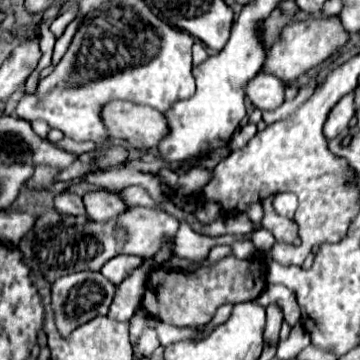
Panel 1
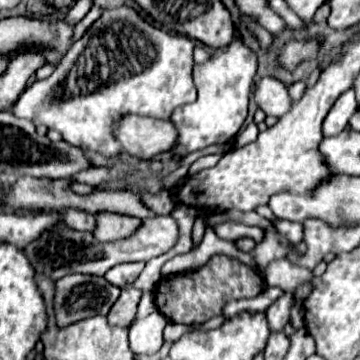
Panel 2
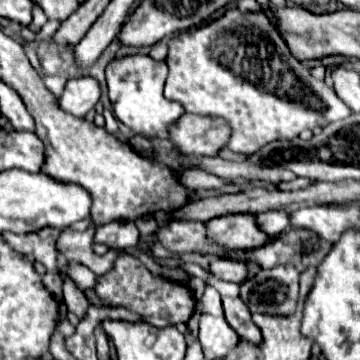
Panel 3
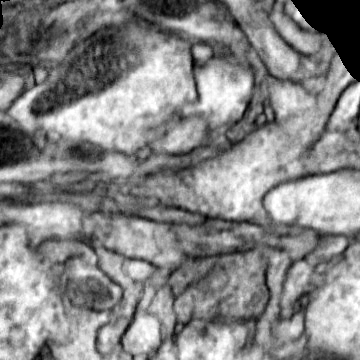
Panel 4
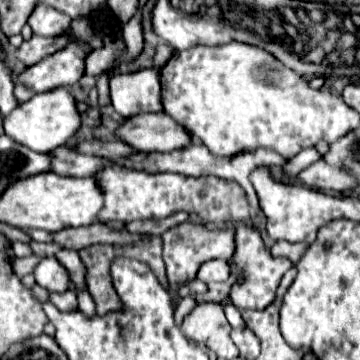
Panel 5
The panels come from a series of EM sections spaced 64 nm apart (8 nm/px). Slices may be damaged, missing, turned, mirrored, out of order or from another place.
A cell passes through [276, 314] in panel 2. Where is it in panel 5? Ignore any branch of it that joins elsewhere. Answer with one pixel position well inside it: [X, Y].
[50, 274]

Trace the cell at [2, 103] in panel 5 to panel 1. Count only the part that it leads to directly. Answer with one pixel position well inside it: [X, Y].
[339, 117]

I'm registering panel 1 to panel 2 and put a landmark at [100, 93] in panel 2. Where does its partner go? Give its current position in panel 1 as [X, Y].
[102, 89]

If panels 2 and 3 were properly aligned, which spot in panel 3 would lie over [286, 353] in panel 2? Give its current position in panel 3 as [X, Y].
[77, 350]

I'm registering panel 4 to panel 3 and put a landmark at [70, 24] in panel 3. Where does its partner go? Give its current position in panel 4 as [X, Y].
[289, 24]

